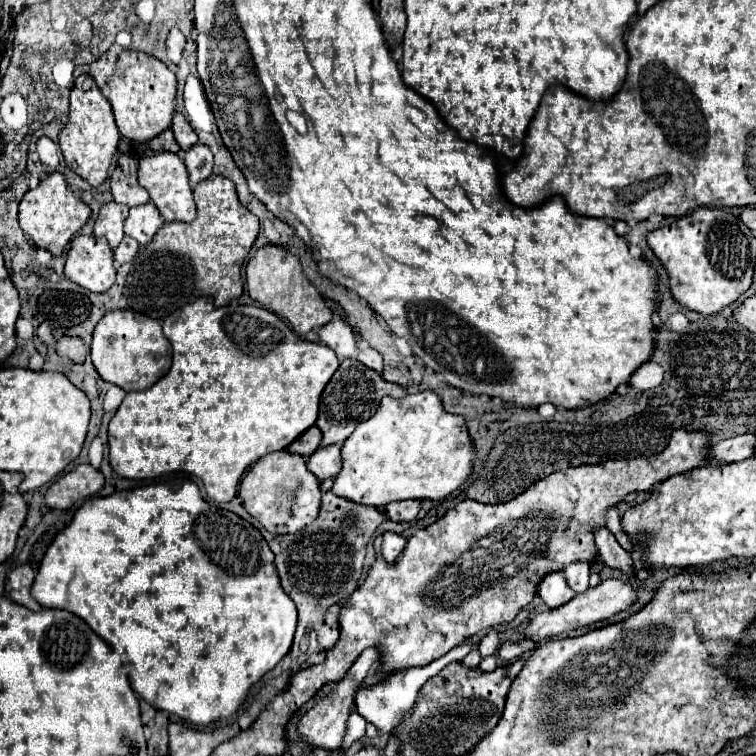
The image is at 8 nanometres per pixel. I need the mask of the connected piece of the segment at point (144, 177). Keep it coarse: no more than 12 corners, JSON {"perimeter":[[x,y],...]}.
{"perimeter":[[177,153],[139,161],[139,185],[165,221],[197,215]]}

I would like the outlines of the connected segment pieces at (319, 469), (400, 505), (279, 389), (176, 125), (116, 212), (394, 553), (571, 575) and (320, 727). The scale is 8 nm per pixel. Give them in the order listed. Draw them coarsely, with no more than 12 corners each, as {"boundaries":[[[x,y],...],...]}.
{"boundaries":[[[319,447],[307,459],[323,481],[341,471],[341,447]],[[419,501],[389,503],[385,509],[393,521],[413,521]],[[255,305],[165,317],[109,461],[231,501],[315,425],[339,359]],[[181,113],[171,129],[183,151],[197,143],[197,133]],[[105,203],[95,219],[95,235],[115,249],[123,239],[129,207]],[[393,531],[383,533],[383,557],[393,563],[407,539]],[[589,563],[563,569],[569,587],[581,593],[589,587]],[[365,649],[345,677],[299,721],[297,733],[317,749],[343,745],[355,694],[381,663]]]}

